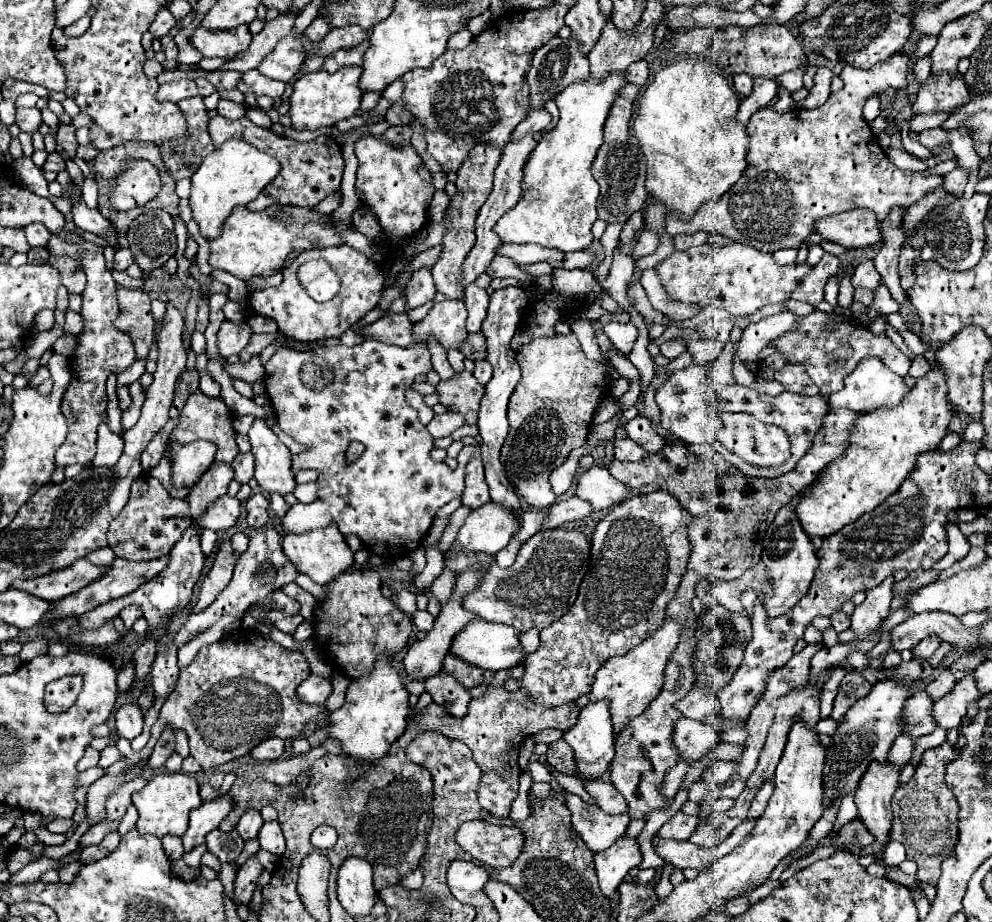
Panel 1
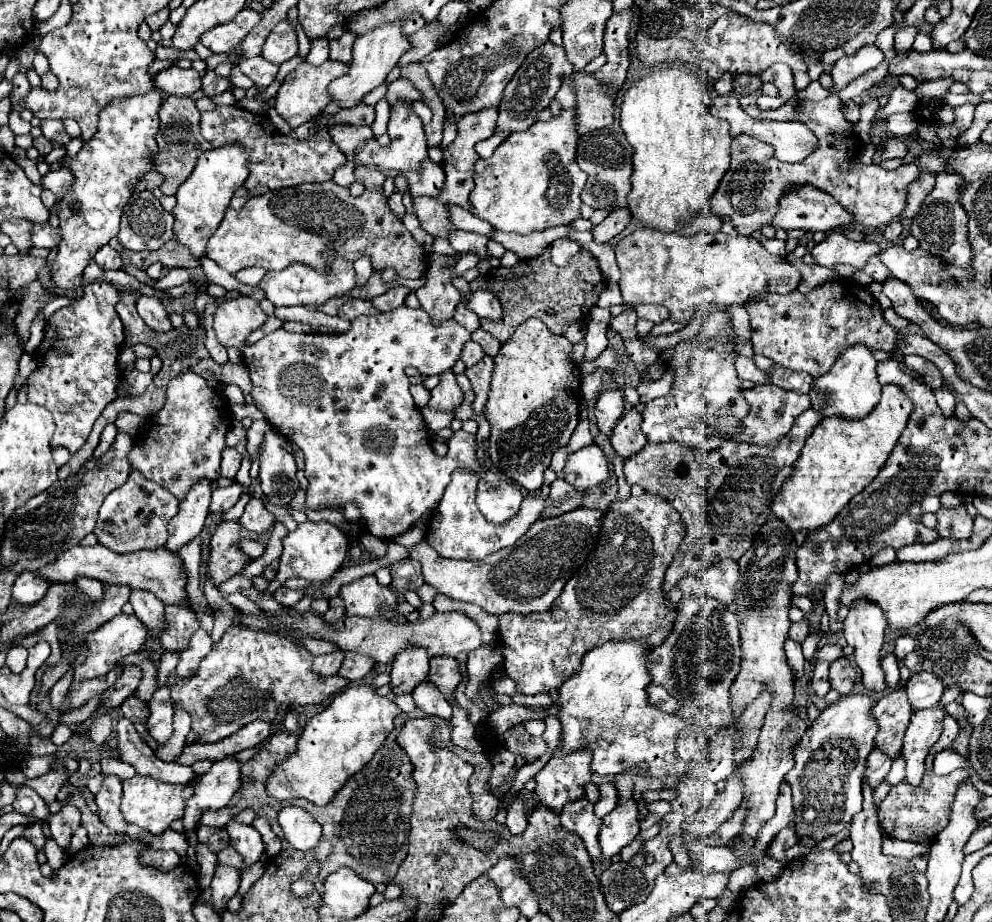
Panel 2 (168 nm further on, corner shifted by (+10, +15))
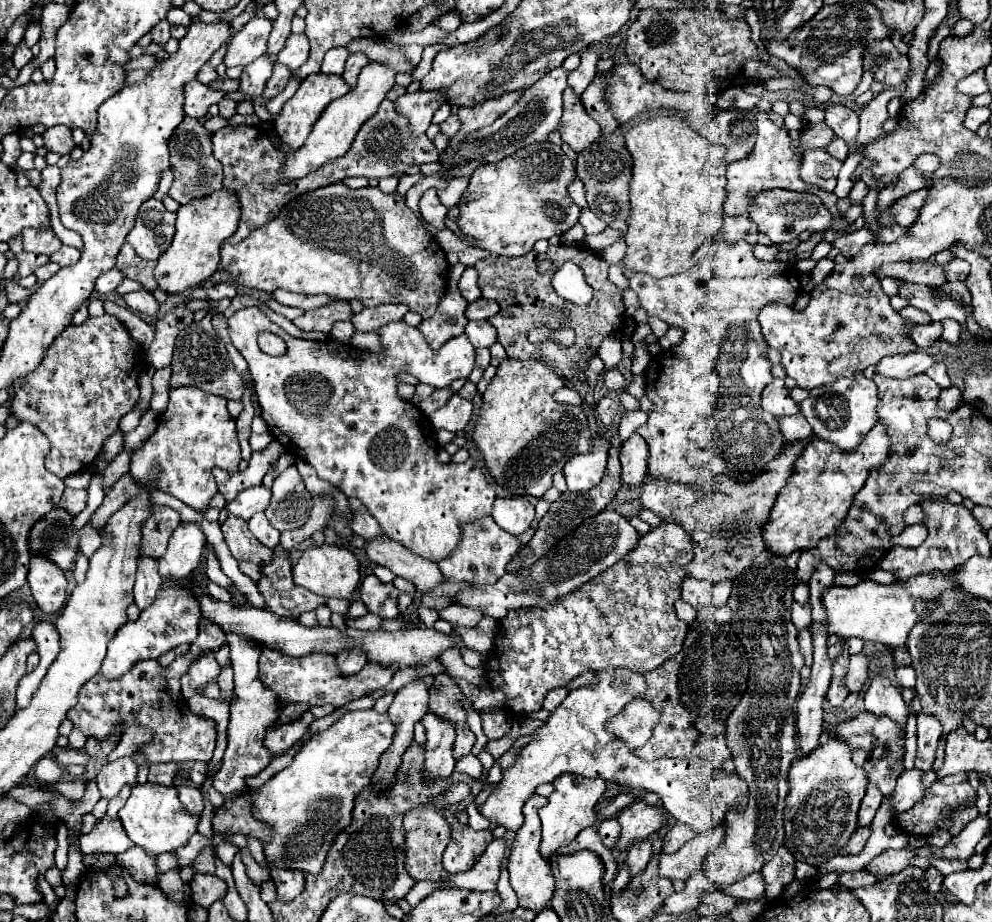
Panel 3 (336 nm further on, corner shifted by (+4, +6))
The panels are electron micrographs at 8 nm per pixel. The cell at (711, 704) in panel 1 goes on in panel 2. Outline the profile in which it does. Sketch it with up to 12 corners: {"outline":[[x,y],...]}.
{"outline":[[651,683],[649,701],[661,711],[675,713],[681,703],[665,687]]}

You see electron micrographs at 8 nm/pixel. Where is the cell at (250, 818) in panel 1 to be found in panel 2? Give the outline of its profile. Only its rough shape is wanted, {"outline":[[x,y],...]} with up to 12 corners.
{"outline":[[231,819],[225,825],[245,867],[265,853],[253,825]]}

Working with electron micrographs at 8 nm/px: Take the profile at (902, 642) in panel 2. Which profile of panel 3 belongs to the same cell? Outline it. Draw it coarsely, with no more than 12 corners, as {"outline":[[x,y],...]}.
{"outline":[[911,666],[895,670],[901,688],[915,688],[915,670]]}

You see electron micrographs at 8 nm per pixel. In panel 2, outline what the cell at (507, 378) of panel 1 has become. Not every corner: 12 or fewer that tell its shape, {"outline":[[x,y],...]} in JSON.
{"outline":[[489,289],[475,291],[467,309],[481,319],[499,321],[503,313],[497,295]]}

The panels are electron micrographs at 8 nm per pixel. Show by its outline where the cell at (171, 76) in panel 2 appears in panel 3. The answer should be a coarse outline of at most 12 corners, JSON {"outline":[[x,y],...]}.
{"outline":[[199,80],[185,86],[185,114],[203,118],[223,92]]}

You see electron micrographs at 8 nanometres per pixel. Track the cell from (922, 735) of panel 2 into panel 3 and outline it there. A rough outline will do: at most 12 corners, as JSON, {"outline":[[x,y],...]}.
{"outline":[[903,770],[891,794],[891,818],[913,808],[925,790],[921,772]]}

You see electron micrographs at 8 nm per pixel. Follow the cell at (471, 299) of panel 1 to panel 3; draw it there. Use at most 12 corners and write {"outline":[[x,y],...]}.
{"outline":[[469,322],[465,334],[475,348],[491,348],[497,332],[489,322]]}

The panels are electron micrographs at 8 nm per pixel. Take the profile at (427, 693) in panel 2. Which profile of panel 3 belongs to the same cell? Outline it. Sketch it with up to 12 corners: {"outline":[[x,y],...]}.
{"outline":[[425,714],[423,778],[449,778],[455,730],[451,722]]}

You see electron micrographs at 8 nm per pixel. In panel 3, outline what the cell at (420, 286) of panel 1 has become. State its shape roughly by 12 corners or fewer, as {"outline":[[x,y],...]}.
{"outline":[[405,304],[363,308],[351,322],[359,332],[375,332],[401,320]]}

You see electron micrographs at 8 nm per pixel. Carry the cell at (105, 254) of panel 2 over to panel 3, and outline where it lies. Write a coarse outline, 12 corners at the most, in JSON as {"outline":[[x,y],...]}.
{"outline":[[117,268],[97,280],[95,290],[109,294],[121,284],[123,272]]}

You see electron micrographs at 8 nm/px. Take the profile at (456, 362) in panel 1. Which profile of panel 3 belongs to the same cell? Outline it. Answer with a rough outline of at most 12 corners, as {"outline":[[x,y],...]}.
{"outline":[[497,498],[493,520],[513,536],[535,518],[525,498]]}

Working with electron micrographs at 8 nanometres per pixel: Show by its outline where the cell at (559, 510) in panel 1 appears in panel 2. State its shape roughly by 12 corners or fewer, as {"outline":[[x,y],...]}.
{"outline":[[457,469],[425,541],[441,557],[481,561],[513,545],[549,497],[527,495],[505,525],[475,505],[471,469]]}

